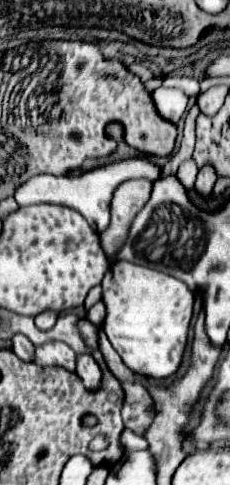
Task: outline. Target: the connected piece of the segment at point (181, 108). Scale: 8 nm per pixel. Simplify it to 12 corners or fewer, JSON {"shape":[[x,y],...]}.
{"shape":[[158,87],[158,113],[178,123],[188,97],[174,87]]}

